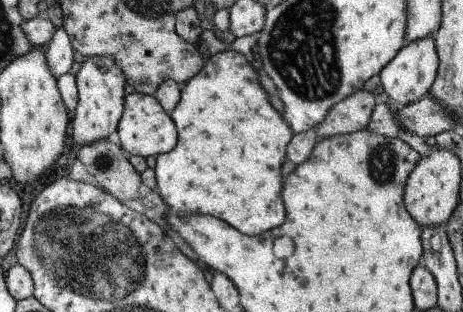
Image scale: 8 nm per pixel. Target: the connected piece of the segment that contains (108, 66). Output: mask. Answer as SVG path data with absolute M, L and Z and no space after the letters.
M113 56L88 57L81 60L76 73L78 106L72 123L75 142L84 146L103 138L114 138L118 123L125 113L126 76Z

